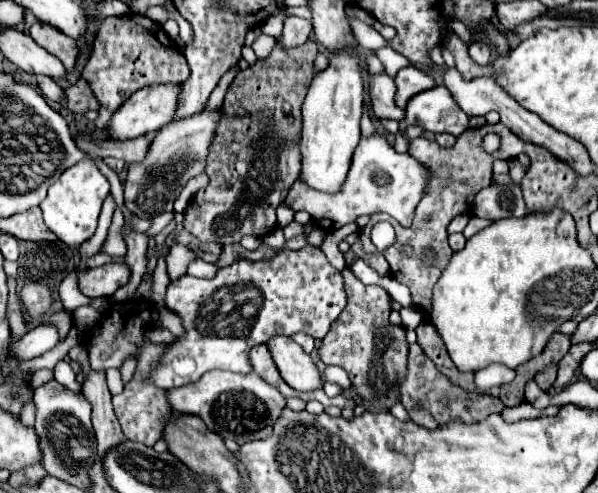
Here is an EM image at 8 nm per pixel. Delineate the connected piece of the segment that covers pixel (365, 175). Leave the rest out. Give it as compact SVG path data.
M372 134L368 138L360 138L342 192L318 192L308 188L306 184L294 182L294 186L288 192L286 204L294 210L306 210L312 216L312 220L316 220L316 226L324 232L334 232L344 224L354 222L362 214L372 216L376 212L386 212L392 218L396 218L404 228L408 228L412 224L414 210L424 196L428 180L430 170L422 162L418 162L410 154L398 154L380 134Z

